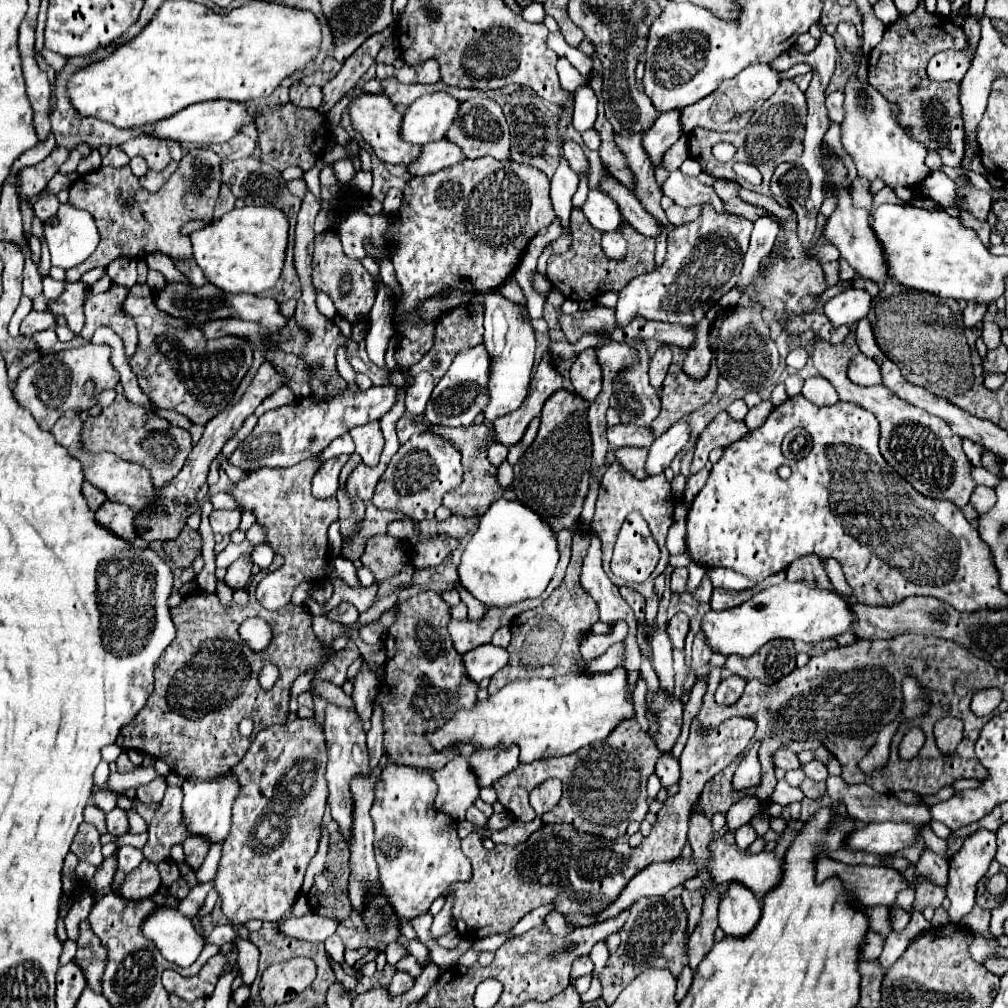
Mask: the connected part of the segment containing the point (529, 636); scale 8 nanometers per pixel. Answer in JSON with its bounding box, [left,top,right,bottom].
[488,535,599,693]

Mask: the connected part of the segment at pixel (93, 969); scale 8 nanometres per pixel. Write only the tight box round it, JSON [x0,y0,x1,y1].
[74,921,106,993]

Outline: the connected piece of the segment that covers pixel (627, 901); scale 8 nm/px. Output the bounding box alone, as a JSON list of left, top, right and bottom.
[566,859,696,925]

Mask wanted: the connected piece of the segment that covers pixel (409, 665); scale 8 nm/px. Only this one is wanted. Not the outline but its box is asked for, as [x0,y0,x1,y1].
[376,591,478,769]

